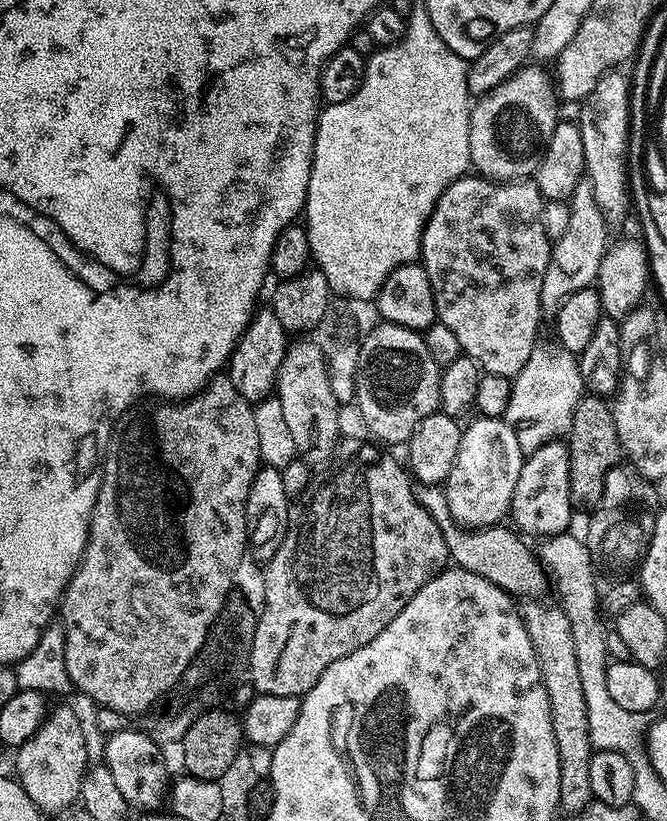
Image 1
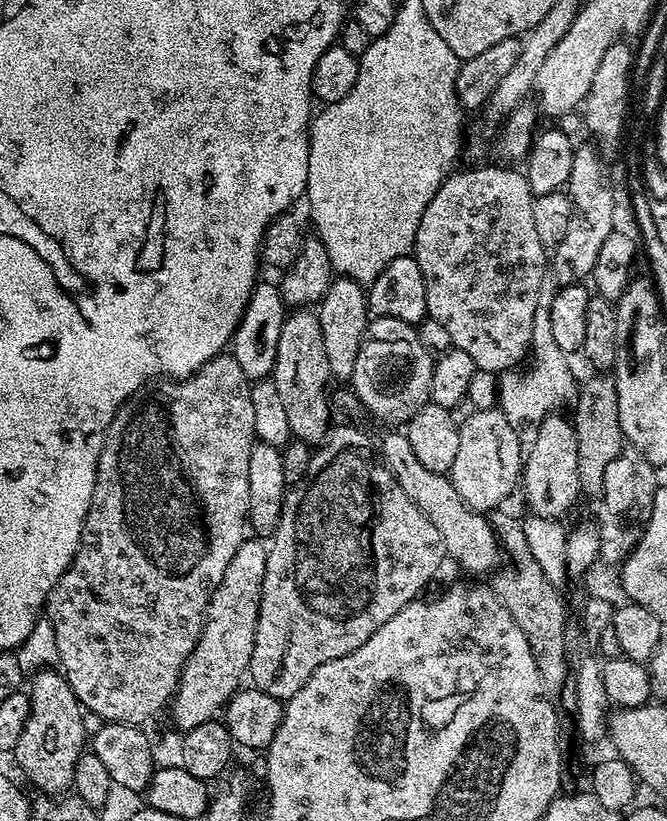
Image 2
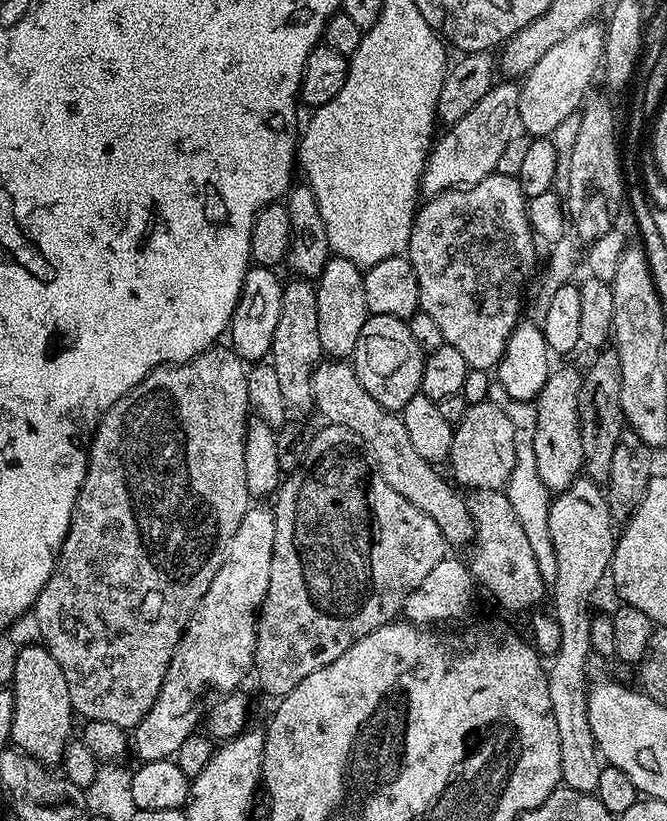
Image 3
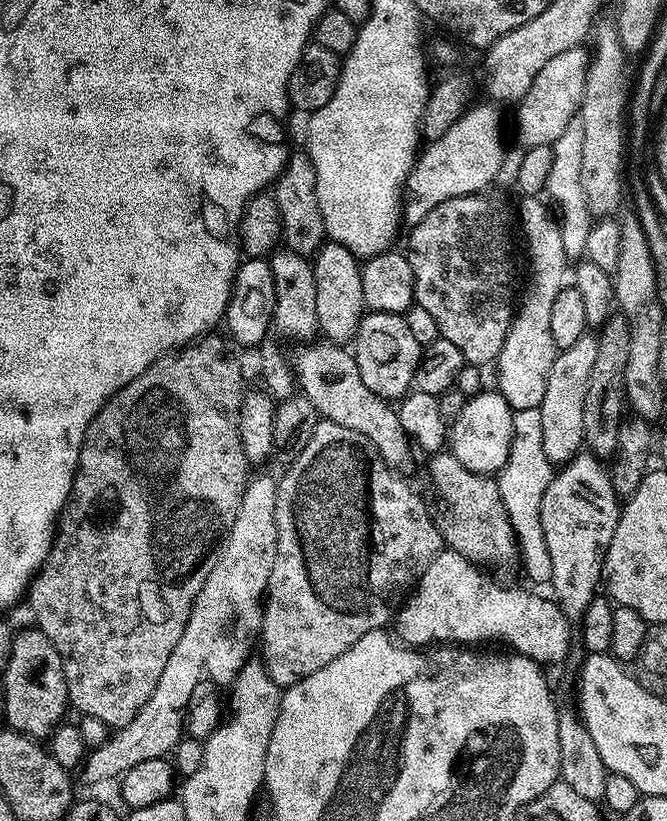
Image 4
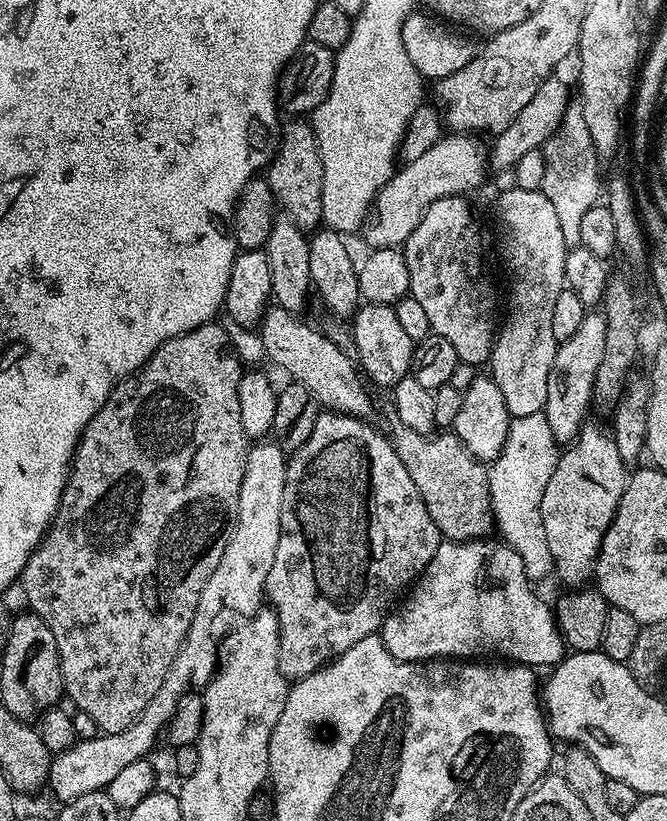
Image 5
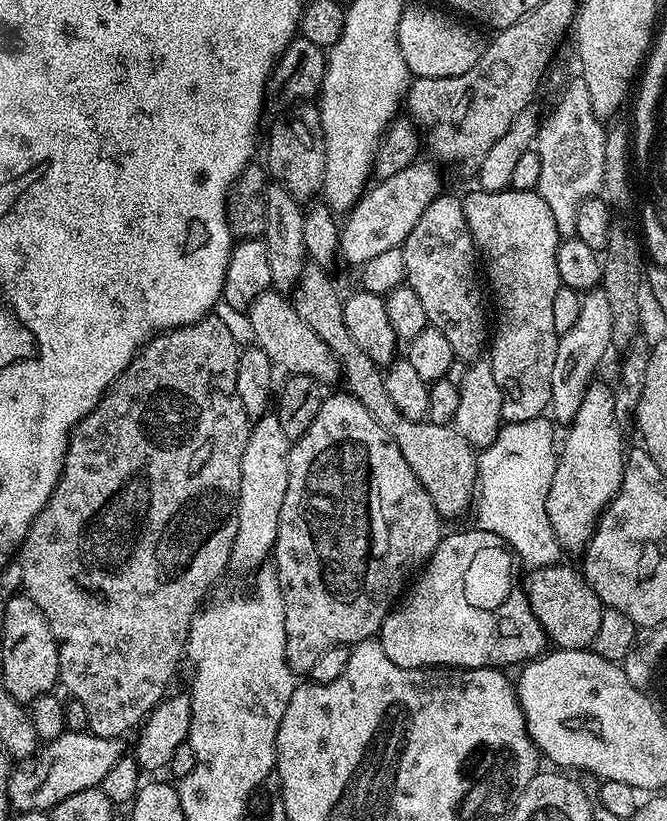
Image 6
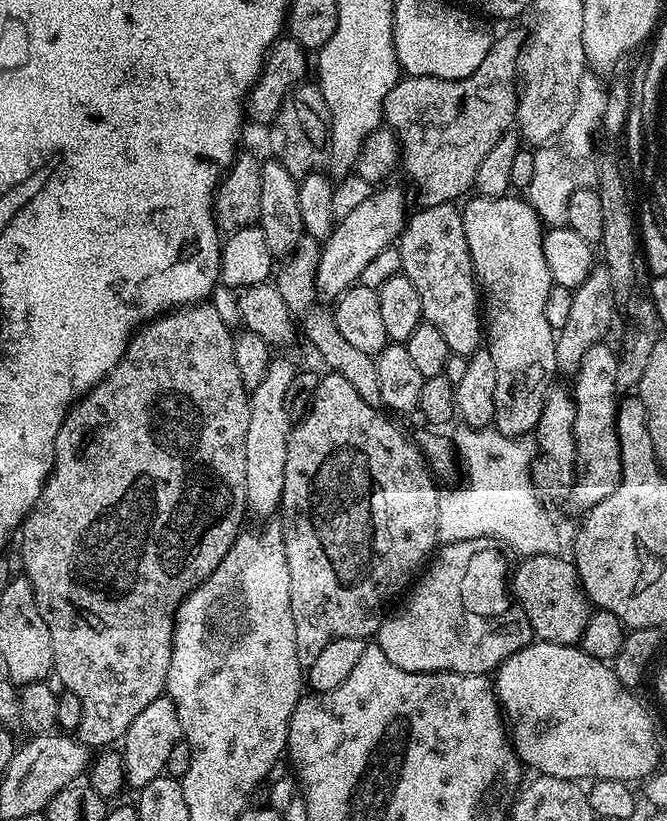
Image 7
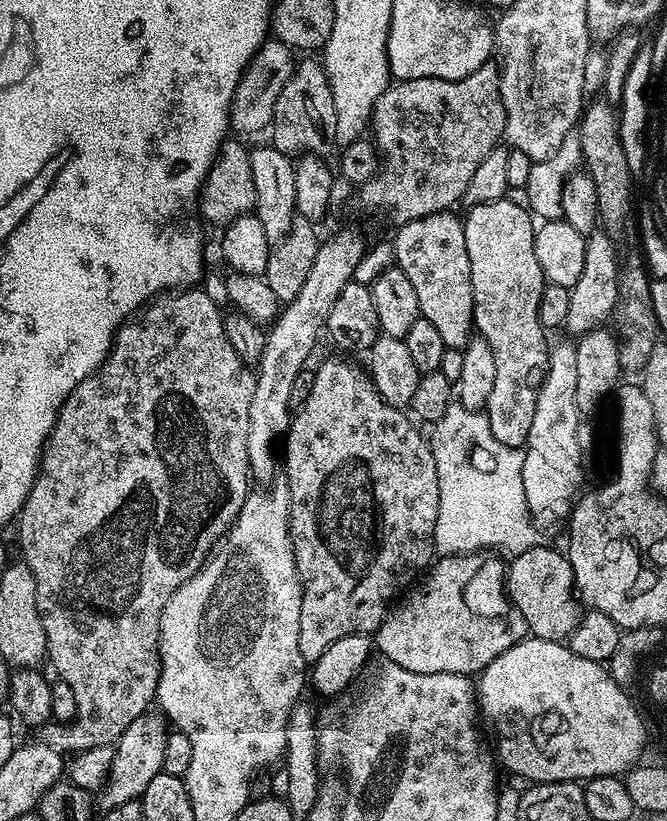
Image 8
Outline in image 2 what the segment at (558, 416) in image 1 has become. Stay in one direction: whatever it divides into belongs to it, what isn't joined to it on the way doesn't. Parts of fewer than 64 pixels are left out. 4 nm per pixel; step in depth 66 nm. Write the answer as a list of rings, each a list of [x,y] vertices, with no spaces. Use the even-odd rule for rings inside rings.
[[[545,273],[539,284],[537,305],[534,306],[534,330],[530,345],[531,351],[534,353],[531,357],[531,360],[533,359],[532,364],[537,368],[537,372],[532,372],[529,376],[519,376],[519,371],[509,370],[503,373],[500,380],[499,411],[504,413],[506,422],[510,422],[510,426],[514,426],[520,447],[524,450],[532,448],[534,442],[538,442],[538,426],[542,426],[542,422],[548,417],[550,408],[538,393],[532,392],[528,397],[524,397],[519,396],[519,392],[523,388],[552,388],[552,400],[556,404],[562,403],[568,396],[567,390],[564,389],[564,371],[568,368],[569,357],[562,350],[558,350],[558,341],[554,338],[554,333],[550,327],[551,307],[559,288],[560,283],[555,275]]]

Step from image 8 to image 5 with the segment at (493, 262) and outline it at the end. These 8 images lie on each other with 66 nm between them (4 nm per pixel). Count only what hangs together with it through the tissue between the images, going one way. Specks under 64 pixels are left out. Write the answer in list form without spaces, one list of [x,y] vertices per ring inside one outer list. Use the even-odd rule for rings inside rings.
[[[509,186],[496,200],[496,220],[500,223],[500,256],[504,259],[504,272],[509,280],[508,317],[505,320],[503,317],[492,345],[490,375],[498,390],[502,390],[502,399],[506,402],[509,417],[515,418],[544,411],[546,362],[552,361],[558,347],[550,318],[554,315],[554,302],[558,294],[566,291],[564,271],[569,246],[563,240],[561,224],[553,203],[541,190],[522,190]]]

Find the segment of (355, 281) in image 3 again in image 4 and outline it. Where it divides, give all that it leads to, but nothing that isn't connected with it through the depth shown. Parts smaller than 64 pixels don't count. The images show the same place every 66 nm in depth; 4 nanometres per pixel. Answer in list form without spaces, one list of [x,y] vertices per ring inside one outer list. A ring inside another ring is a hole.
[[[325,242],[311,257],[314,290],[318,290],[318,329],[325,341],[347,345],[355,337],[366,315],[362,298],[361,261],[346,246]],[[348,340],[348,341],[347,341]]]

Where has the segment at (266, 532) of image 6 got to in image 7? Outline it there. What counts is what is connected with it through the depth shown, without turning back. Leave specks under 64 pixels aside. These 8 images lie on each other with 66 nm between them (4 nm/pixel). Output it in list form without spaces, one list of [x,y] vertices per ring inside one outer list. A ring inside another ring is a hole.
[[[277,355],[266,370],[266,378],[251,389],[248,409],[250,422],[246,430],[246,494],[247,511],[256,516],[268,516],[280,507],[284,493],[284,467],[286,466],[286,446],[288,435],[294,427],[293,417],[288,417],[290,404],[286,400],[291,379],[297,374],[294,366],[286,357]]]

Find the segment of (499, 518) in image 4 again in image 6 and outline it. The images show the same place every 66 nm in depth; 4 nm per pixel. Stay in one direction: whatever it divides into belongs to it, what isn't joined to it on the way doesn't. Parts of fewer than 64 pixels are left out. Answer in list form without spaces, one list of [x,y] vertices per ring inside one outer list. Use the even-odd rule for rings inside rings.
[[[305,263],[296,279],[296,287],[290,293],[298,318],[302,318],[302,322],[306,322],[306,326],[310,326],[310,330],[314,330],[314,334],[318,334],[318,338],[330,346],[340,363],[343,387],[351,396],[356,396],[358,402],[370,410],[374,422],[378,422],[378,426],[382,426],[386,434],[394,438],[398,450],[402,450],[402,458],[406,458],[406,466],[414,470],[414,478],[422,482],[426,494],[430,494],[430,502],[434,502],[441,517],[460,516],[467,508],[469,511],[478,492],[477,453],[452,424],[429,424],[427,419],[411,420],[398,411],[394,402],[390,402],[381,365],[373,362],[370,354],[366,354],[366,350],[354,342],[344,321],[344,300],[336,293],[331,278],[324,272],[327,271],[319,264]]]

